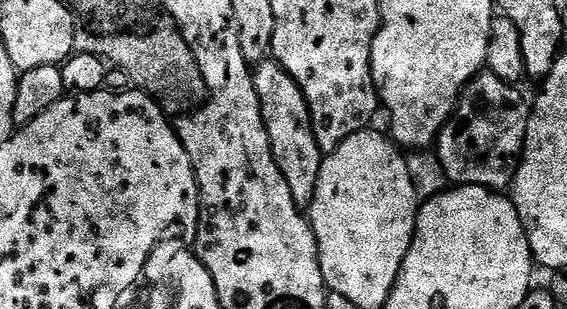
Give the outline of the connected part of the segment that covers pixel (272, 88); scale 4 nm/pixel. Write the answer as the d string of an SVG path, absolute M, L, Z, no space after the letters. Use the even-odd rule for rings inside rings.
M275 59L263 61L261 65L255 66L252 82L260 100L260 110L266 135L270 139L274 163L278 163L278 171L282 171L282 179L286 179L286 187L290 187L290 195L294 195L296 206L301 211L307 210L314 199L314 187L318 187L322 154L314 139L312 116L306 99L298 83L294 83L294 79Z

